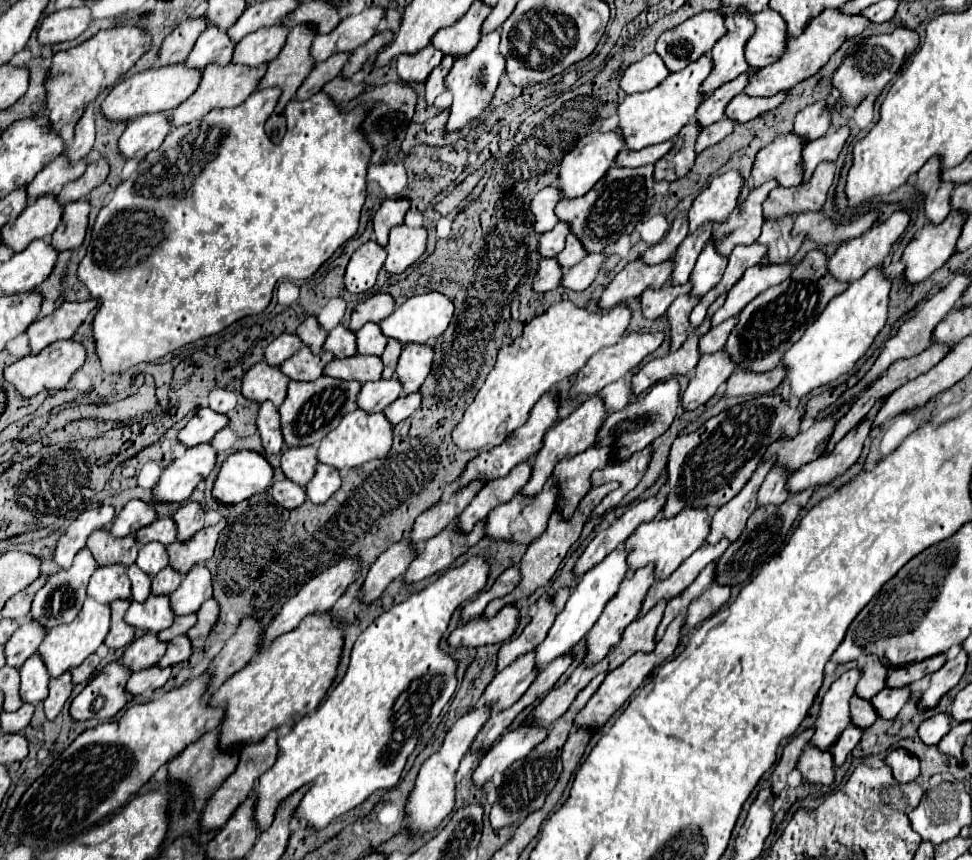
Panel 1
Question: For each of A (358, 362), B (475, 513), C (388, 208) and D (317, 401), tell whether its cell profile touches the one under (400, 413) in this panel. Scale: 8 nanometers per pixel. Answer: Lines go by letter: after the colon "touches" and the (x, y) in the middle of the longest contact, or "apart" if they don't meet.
A: apart
B: apart
C: apart
D: apart

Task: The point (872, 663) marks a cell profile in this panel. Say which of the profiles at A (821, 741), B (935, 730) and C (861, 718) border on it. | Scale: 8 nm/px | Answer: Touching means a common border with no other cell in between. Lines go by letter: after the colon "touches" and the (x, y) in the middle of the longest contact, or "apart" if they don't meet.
A: touches (858, 680)
B: apart
C: touches (861, 697)

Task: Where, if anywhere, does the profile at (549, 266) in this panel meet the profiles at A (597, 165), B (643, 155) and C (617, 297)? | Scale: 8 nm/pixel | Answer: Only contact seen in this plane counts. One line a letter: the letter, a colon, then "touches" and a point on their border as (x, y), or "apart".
A: apart
B: apart
C: apart

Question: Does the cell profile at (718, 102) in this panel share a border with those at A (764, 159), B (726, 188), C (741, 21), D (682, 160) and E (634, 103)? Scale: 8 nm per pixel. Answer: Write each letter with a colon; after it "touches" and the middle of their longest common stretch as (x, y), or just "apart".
A: apart
B: apart
C: touches (726, 82)
D: touches (697, 124)
E: touches (698, 107)

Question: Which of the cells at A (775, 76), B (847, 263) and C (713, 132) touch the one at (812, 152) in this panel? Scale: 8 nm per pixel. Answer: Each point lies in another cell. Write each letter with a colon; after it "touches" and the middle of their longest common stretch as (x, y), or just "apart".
A: apart
B: apart
C: apart

